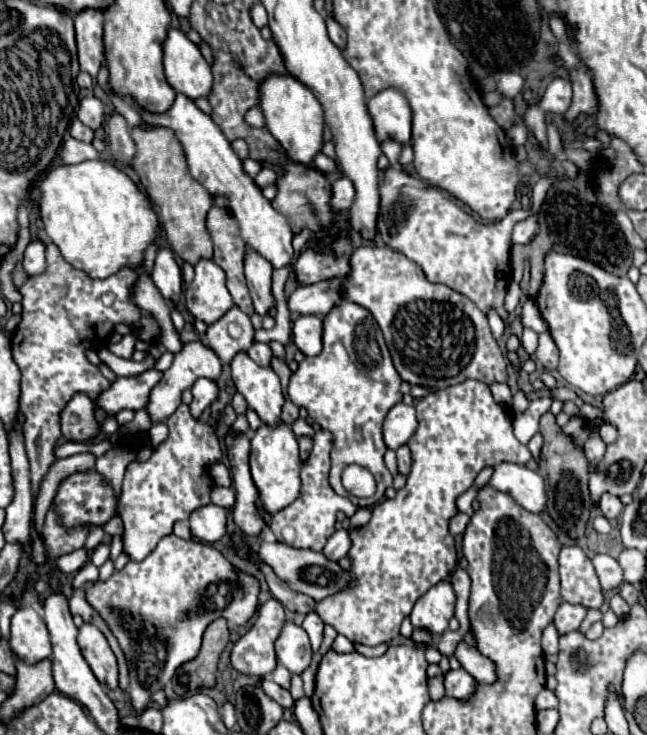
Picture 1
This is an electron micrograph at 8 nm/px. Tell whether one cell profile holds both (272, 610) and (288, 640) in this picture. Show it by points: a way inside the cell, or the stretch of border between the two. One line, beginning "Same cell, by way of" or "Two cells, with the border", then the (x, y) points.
Two cells, with the border (277, 661), (277, 656), (275, 653), (275, 643), (278, 639), (278, 636), (280, 635), (280, 632), (282, 631), (285, 622)

